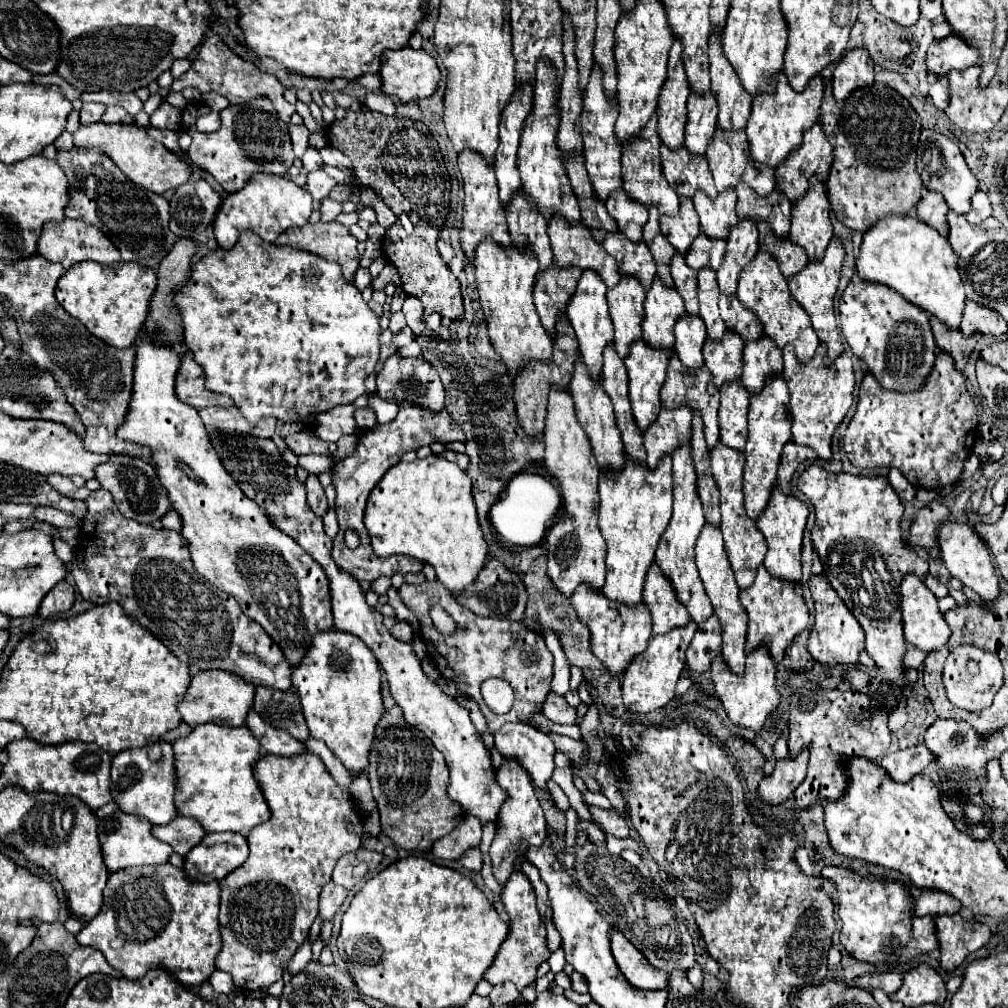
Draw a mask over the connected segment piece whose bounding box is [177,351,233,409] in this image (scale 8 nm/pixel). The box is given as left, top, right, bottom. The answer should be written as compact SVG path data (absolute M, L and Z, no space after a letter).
M189 351L183 353L183 361L181 361L181 369L177 373L177 397L195 407L195 409L203 409L203 407L231 407L233 401L229 397L211 393L205 389L205 381L203 381L203 369L193 361L193 355Z

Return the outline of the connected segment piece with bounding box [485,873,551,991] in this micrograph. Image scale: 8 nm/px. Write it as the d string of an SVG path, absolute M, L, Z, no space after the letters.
M513 873L509 877L509 881L505 883L503 891L501 891L501 903L511 919L511 931L509 937L505 939L505 943L501 945L493 965L485 971L485 979L491 985L503 983L503 981L511 981L515 983L515 987L519 991L523 991L525 987L529 987L535 981L537 975L537 967L549 959L551 953L547 953L547 939L545 939L545 925L543 919L537 911L537 903L535 903L535 891L531 889L529 879L523 873Z

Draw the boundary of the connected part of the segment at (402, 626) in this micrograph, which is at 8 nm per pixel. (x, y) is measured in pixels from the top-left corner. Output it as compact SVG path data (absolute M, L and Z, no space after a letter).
M397 621L395 623L395 627L391 627L391 631L389 631L395 639L399 639L399 641L411 641L411 637L413 637L413 631L411 631L411 625L409 623L405 623L405 621Z

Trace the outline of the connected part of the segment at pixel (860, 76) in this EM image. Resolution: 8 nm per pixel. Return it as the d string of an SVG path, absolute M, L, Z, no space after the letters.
M861 49L849 51L833 71L833 97L843 103L853 91L873 85L873 65L871 57Z

